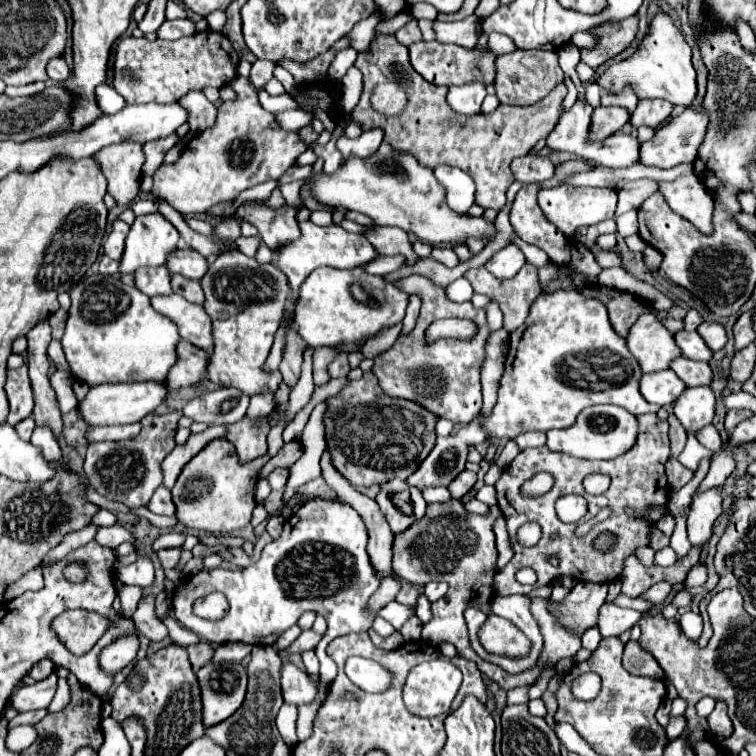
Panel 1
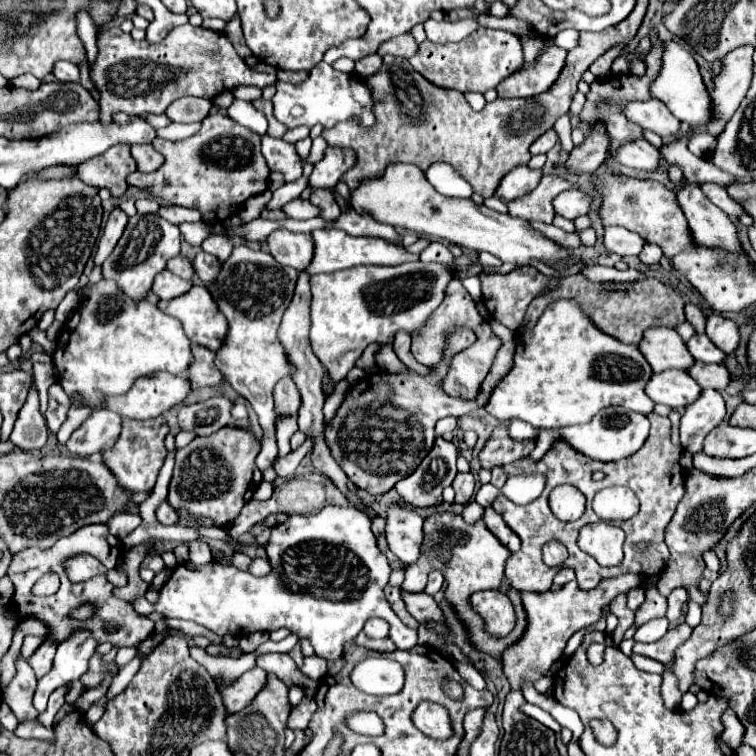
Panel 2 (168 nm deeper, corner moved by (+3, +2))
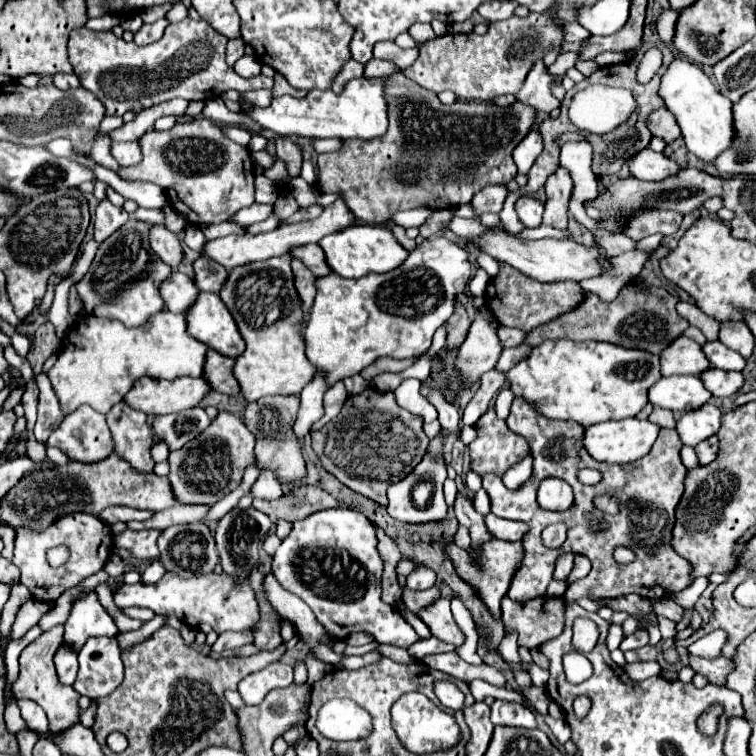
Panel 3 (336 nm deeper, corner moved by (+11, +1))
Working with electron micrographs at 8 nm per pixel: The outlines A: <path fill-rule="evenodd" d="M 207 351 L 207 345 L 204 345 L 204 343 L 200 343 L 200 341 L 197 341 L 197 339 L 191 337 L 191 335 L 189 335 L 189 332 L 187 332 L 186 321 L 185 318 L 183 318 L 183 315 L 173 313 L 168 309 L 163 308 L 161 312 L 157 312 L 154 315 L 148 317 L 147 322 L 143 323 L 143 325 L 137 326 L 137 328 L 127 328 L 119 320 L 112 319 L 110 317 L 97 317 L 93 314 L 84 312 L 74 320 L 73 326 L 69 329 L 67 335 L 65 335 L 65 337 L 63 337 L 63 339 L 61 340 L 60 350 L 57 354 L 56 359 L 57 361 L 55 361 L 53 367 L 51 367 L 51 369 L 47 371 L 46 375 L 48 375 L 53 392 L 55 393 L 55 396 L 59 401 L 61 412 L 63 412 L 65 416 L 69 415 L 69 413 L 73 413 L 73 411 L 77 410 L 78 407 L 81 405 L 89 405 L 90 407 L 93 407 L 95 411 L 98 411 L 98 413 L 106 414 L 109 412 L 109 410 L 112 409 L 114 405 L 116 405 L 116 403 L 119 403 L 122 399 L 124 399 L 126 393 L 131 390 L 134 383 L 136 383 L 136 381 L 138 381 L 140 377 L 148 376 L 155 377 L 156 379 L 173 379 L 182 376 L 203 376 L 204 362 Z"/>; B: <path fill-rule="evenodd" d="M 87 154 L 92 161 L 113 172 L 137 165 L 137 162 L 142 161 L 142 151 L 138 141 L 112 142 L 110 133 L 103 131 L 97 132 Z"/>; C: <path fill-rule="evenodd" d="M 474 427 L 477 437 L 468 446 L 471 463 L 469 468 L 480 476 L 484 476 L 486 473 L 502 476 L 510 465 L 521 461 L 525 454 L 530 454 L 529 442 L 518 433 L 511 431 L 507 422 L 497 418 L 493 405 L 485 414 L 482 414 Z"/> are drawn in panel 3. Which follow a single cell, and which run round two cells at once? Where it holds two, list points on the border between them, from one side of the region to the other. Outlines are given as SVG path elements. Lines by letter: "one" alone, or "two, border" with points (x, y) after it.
A: one
B: two, border (112, 142), (110, 151), (120, 167)
C: one

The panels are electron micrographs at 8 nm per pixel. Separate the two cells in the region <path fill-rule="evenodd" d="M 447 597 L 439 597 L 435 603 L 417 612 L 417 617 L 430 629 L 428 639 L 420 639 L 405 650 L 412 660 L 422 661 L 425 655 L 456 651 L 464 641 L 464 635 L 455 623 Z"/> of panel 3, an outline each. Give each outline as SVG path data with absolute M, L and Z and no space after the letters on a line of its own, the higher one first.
M439 597L435 603L424 607L416 614L430 629L433 637L459 647L464 641L464 635L455 623L450 604L451 601L447 597Z
M430 636L428 639L420 639L410 645L408 649L405 650L407 656L410 654L412 660L420 660L422 661L425 655L433 655L435 653L449 653L450 651L456 651L456 648L451 643L445 643L441 641L441 639L437 639L437 637Z

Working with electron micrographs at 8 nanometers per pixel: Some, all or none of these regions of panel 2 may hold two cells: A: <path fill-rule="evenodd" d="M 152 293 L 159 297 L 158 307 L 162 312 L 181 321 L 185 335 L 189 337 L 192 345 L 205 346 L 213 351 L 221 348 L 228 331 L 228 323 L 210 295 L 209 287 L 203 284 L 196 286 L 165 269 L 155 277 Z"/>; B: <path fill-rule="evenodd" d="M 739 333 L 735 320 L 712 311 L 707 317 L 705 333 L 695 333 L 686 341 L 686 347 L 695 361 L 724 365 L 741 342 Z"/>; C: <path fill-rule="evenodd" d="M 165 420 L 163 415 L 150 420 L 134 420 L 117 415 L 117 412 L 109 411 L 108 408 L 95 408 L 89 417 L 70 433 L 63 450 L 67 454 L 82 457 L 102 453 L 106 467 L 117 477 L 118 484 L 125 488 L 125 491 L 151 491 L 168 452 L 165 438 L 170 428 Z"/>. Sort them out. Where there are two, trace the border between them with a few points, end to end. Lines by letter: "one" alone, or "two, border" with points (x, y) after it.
A: two, border (193, 284), (185, 293), (177, 297), (160, 300)
B: two, border (705, 332), (720, 349), (728, 354)
C: two, border (122, 417), (116, 442), (101, 452)

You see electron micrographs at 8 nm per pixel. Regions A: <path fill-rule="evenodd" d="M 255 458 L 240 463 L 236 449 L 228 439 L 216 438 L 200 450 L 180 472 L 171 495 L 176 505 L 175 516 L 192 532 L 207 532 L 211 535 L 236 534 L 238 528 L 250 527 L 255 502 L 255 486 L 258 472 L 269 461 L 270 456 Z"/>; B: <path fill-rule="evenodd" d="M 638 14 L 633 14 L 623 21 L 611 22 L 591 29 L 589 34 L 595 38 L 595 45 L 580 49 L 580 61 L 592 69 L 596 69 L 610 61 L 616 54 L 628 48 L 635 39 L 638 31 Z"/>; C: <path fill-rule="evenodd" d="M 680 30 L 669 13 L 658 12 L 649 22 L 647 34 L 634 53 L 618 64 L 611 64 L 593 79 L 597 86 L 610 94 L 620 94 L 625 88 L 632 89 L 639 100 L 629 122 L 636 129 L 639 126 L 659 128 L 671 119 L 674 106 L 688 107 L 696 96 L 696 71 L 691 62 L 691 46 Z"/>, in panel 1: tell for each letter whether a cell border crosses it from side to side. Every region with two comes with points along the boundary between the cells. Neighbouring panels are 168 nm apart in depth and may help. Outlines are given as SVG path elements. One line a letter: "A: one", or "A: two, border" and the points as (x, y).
A: one
B: one
C: two, border (639, 99), (657, 97), (669, 101), (673, 106)

